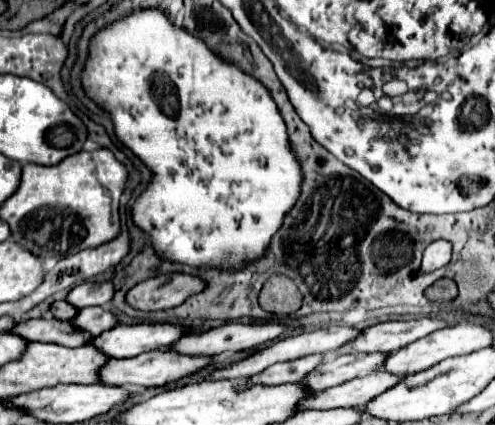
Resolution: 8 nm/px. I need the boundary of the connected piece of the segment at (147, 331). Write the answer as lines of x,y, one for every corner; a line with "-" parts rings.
131,325
109,329
89,343
111,359
127,359
145,351
167,349
185,333
189,333
189,329
177,325

